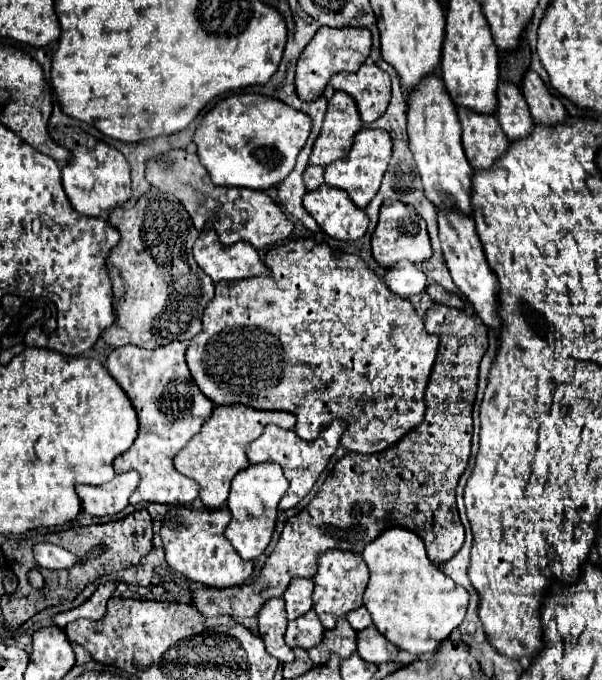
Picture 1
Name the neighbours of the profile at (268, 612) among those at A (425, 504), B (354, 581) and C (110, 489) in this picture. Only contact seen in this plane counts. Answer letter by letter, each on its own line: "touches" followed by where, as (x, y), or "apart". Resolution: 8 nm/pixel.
A: touches (266, 601)
B: apart
C: apart

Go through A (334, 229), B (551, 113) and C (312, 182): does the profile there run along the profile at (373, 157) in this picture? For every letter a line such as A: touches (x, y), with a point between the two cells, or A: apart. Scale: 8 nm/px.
A: touches (347, 195)
B: apart
C: touches (323, 175)

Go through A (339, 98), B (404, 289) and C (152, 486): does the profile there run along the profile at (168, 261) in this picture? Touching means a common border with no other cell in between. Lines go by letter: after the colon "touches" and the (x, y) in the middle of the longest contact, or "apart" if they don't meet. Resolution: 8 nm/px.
A: apart
B: apart
C: touches (148, 348)

